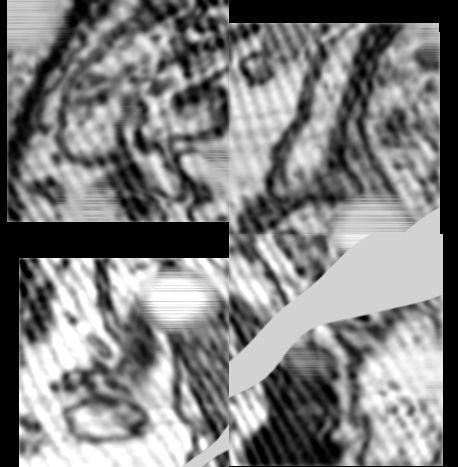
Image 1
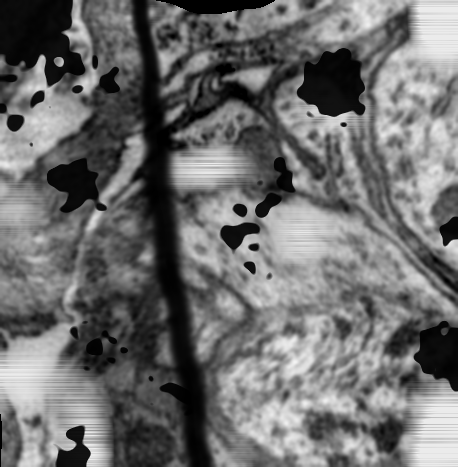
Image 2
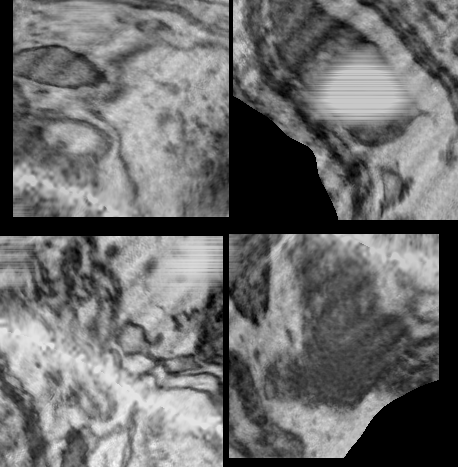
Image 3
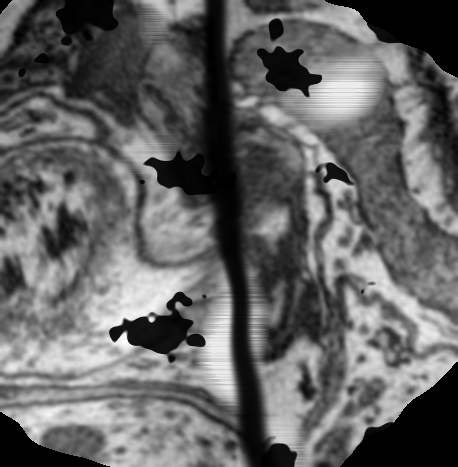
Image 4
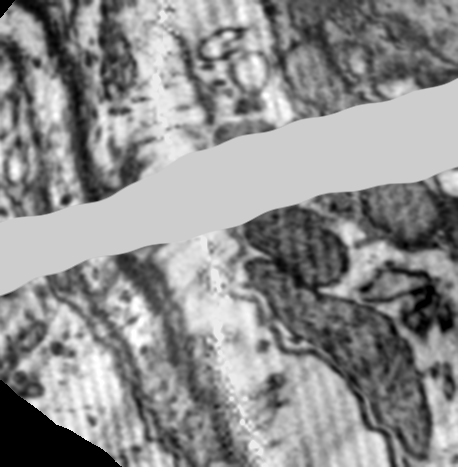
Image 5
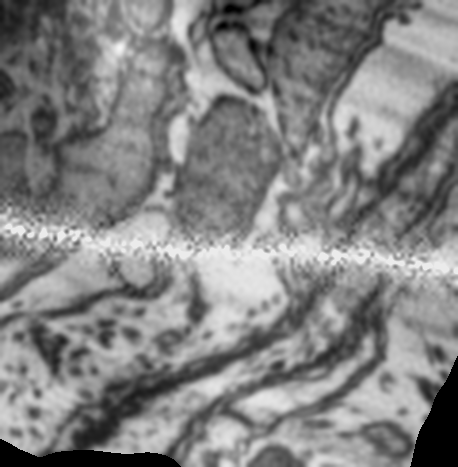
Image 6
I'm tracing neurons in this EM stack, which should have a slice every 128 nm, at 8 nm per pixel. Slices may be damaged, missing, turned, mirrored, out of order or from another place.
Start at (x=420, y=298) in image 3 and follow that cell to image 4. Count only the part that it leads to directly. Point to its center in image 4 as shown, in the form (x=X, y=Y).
(x=33, y=118)

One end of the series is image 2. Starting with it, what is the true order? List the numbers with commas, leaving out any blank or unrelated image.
2, 4, 3, 1, 5, 6

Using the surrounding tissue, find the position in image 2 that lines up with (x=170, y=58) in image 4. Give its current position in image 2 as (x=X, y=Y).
(x=160, y=399)

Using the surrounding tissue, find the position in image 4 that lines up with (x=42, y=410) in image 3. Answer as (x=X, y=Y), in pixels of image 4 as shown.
(x=420, y=218)

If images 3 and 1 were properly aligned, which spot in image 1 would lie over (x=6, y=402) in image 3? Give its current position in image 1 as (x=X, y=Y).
(x=18, y=52)

